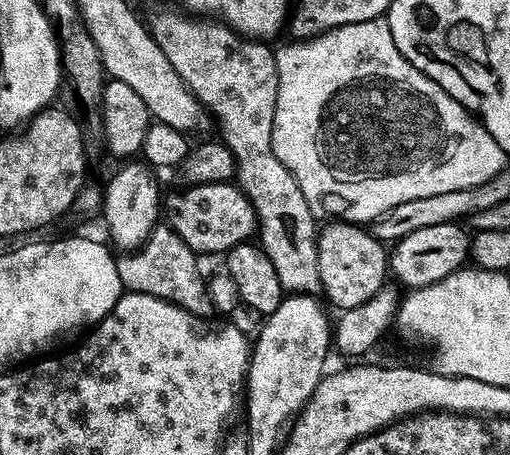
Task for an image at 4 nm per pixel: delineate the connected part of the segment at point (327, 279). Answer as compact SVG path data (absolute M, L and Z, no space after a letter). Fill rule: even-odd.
M332 221L324 225L319 234L319 267L321 268L322 293L327 294L326 301L332 307L339 306L340 311L357 308L357 304L365 304L369 296L373 296L384 286L389 278L389 250L384 243L371 235L370 229L354 222Z

